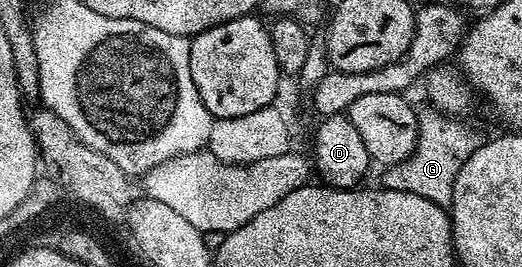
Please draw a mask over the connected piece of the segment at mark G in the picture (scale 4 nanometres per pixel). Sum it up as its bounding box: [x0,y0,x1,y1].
[380,108,479,206]

